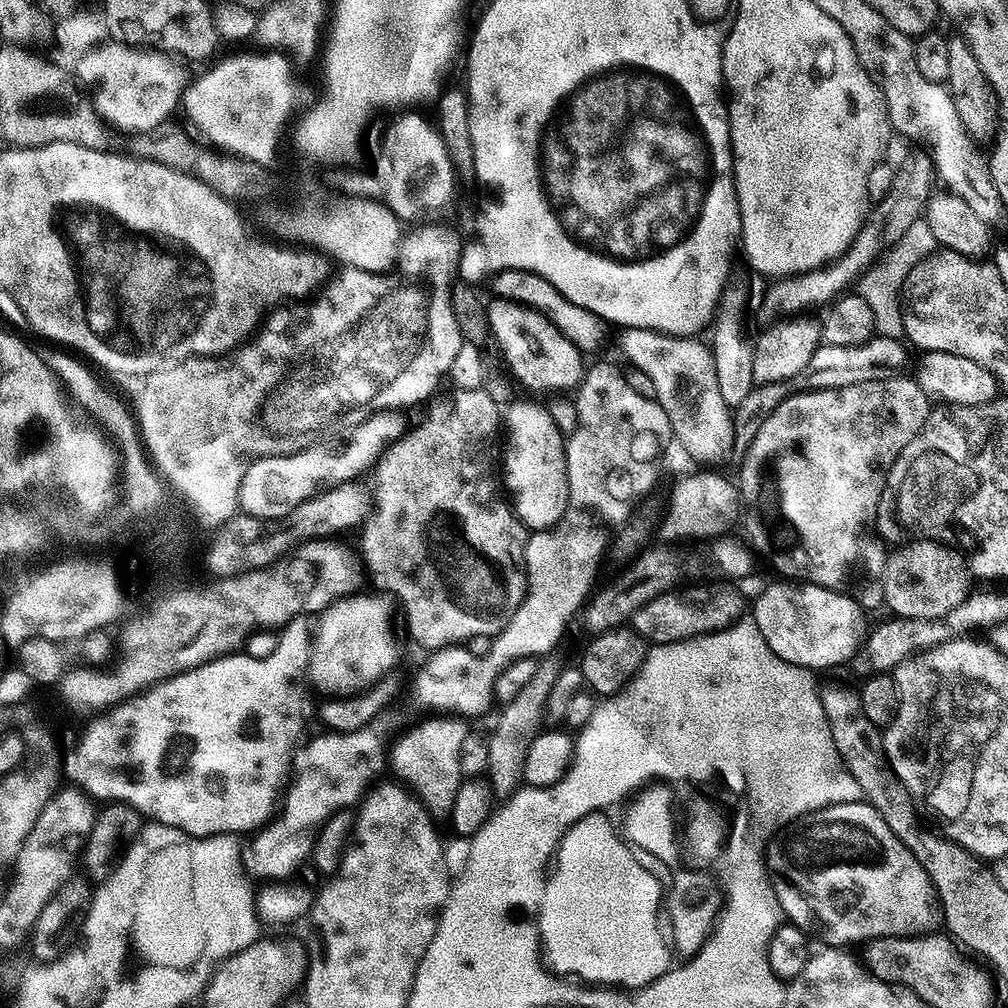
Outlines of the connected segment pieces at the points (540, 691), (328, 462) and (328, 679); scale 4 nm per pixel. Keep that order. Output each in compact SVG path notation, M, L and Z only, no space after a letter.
M544 658L537 663L530 682L522 686L521 692L509 704L499 709L501 712L496 720L496 729L493 730L492 736L487 737L490 758L486 779L492 786L493 797L507 798L521 787L526 766L526 753L530 750L530 742L534 742L534 738L545 727L546 698L550 698L550 690L554 687L562 667L561 661L552 659Z
M382 410L369 416L351 429L347 437L349 440L337 452L327 452L317 447L315 450L298 452L295 456L263 456L253 459L241 482L240 508L261 522L283 521L312 496L336 485L347 485L355 476L362 475L364 471L367 473L388 445L405 433L404 416L405 413L400 410Z
M353 594L342 596L329 608L319 613L320 625L315 625L312 641L312 660L308 663L310 684L320 692L328 692L329 697L349 697L372 687L377 680L389 675L396 664L396 632L392 629L392 608L383 595L364 596Z

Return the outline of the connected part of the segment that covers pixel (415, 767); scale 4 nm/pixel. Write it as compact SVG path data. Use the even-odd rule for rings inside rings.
M440 714L436 720L424 720L421 724L413 726L409 732L404 732L400 737L393 739L390 744L390 768L397 772L399 779L418 797L425 808L432 813L433 817L447 817L454 806L454 798L458 798L458 790L462 783L460 774L460 751L462 742L470 734L470 728L467 728L463 719L457 718L452 714Z

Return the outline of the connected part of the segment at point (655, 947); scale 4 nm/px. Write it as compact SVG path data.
M591 812L568 828L547 873L535 922L543 963L557 977L575 978L588 986L635 990L654 983L674 964L666 915L666 880L663 880L666 869L656 861L654 854L629 844L617 825L615 828L606 817L604 812Z

